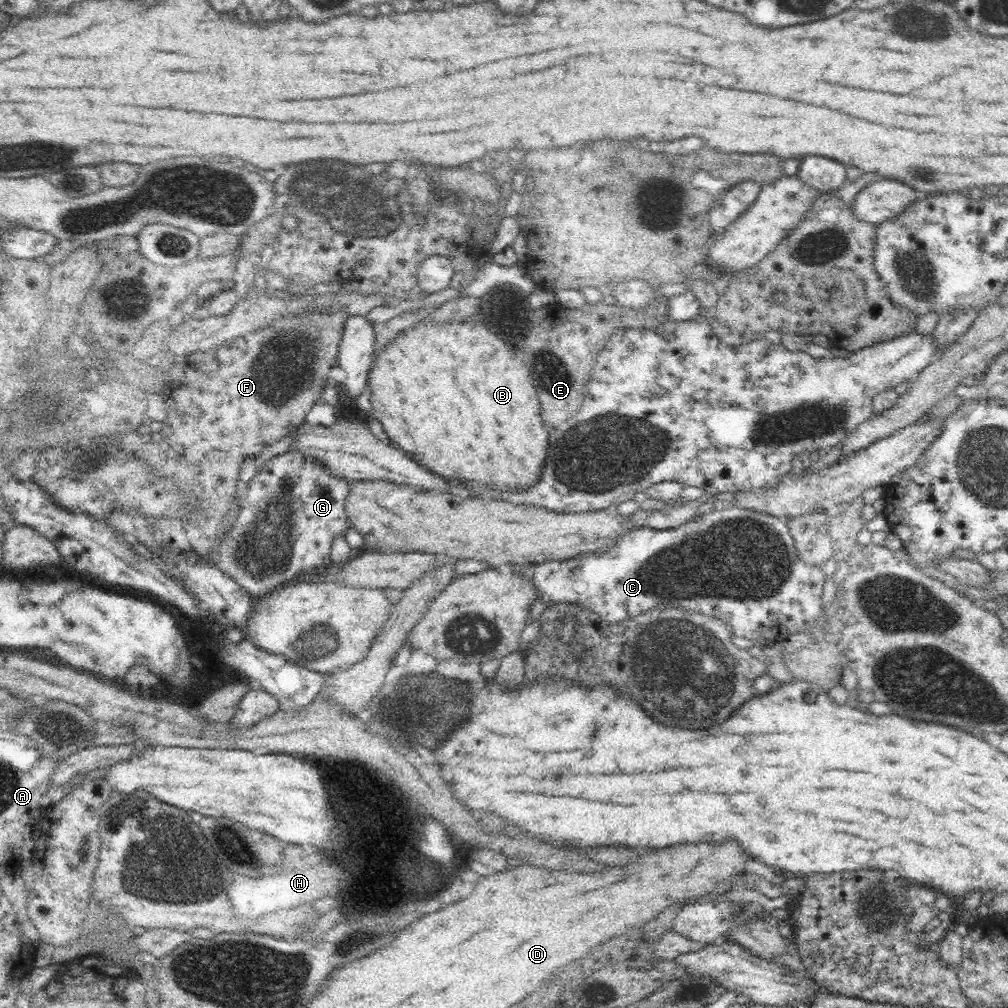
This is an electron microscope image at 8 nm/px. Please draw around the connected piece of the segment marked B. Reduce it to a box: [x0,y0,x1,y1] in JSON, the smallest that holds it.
[368,320,548,496]

